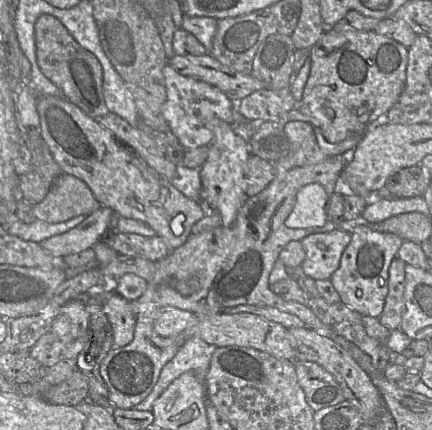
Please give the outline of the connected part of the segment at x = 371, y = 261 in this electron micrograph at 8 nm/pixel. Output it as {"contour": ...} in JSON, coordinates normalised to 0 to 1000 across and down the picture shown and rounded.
{"contour":[[[850,521],[817,523],[813,560],[792,588],[785,621],[762,649],[789,702],[836,733],[877,740],[898,684],[900,619],[933,560],[914,544],[863,535]]]}

